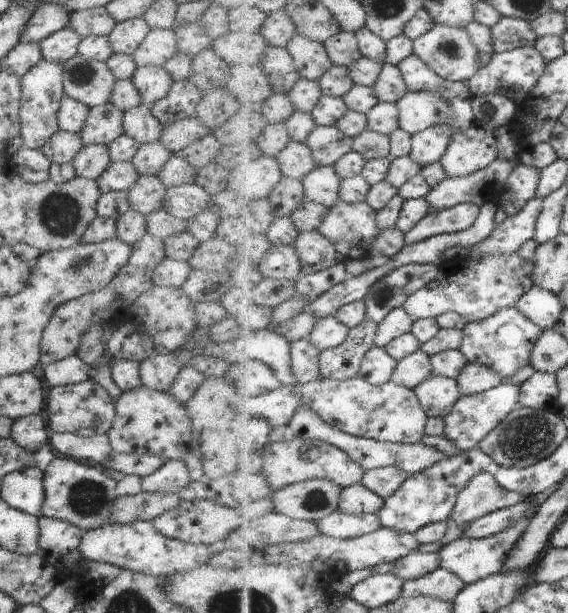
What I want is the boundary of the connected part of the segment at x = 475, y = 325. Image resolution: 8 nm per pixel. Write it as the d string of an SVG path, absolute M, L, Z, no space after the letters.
M517 307L501 309L497 315L489 319L468 323L464 331L465 343L463 343L461 351L467 355L469 362L478 361L481 365L501 371L507 381L523 367L532 365L534 349L539 343L544 329L539 327L535 321L531 321L531 318Z

